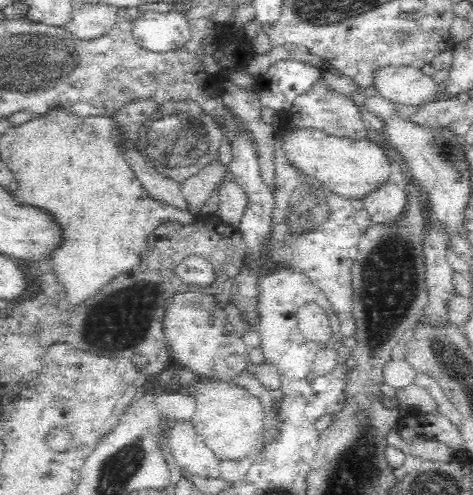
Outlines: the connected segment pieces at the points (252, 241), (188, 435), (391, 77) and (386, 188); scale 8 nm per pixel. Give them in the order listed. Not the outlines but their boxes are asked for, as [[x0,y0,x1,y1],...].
[[227,132,274,256],[168,421,221,479],[371,66,442,106],[364,179,407,222]]

